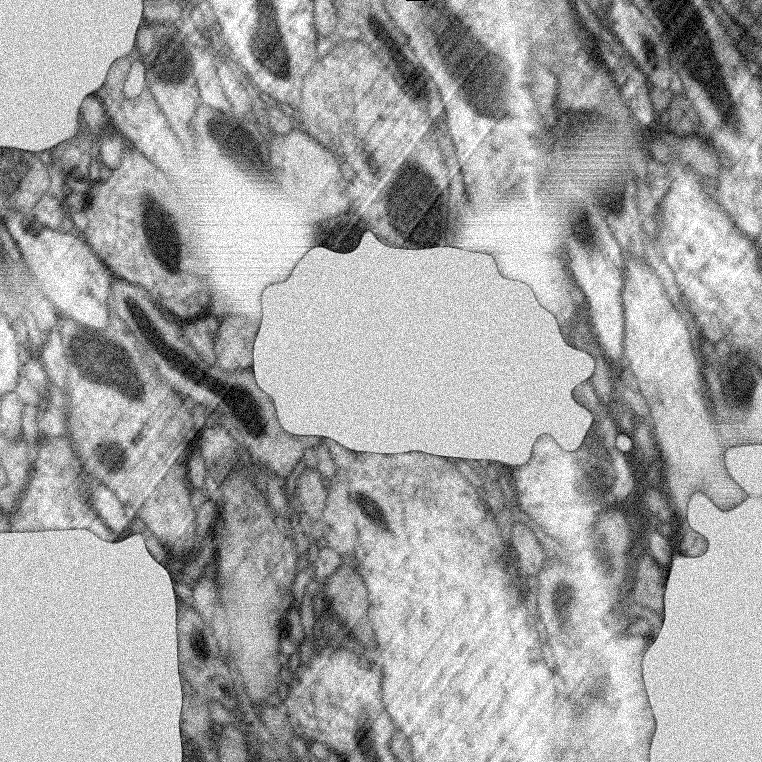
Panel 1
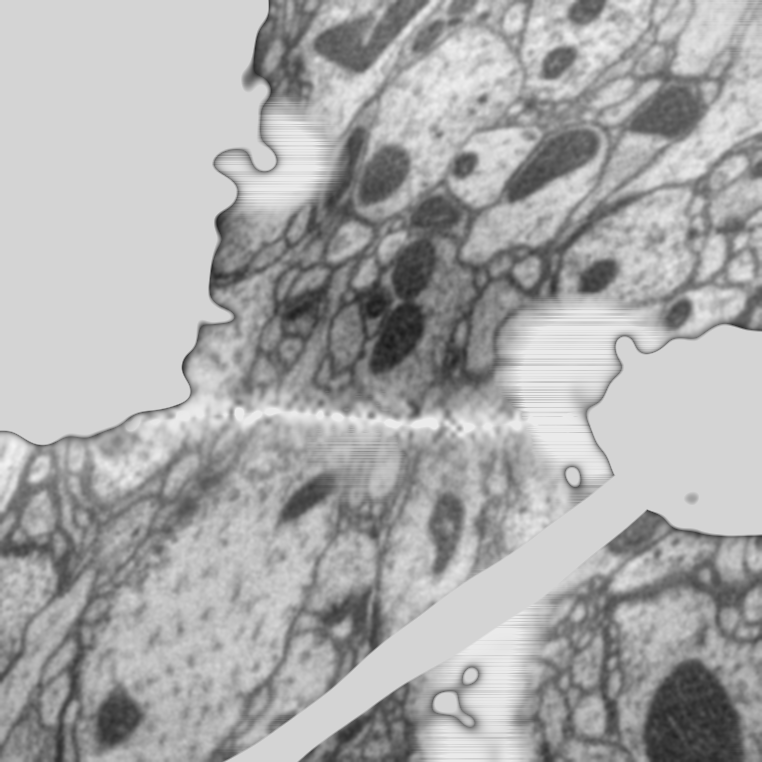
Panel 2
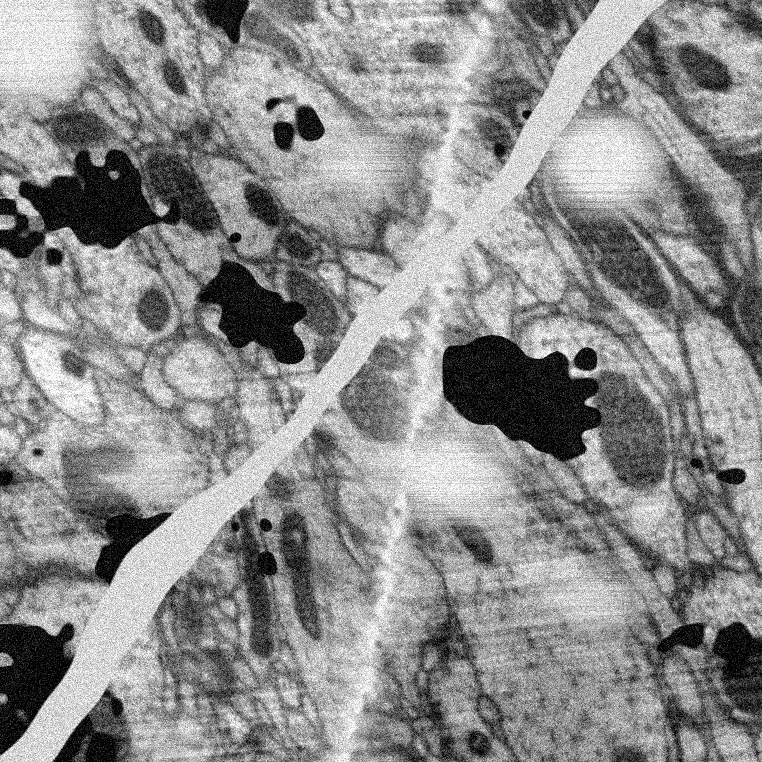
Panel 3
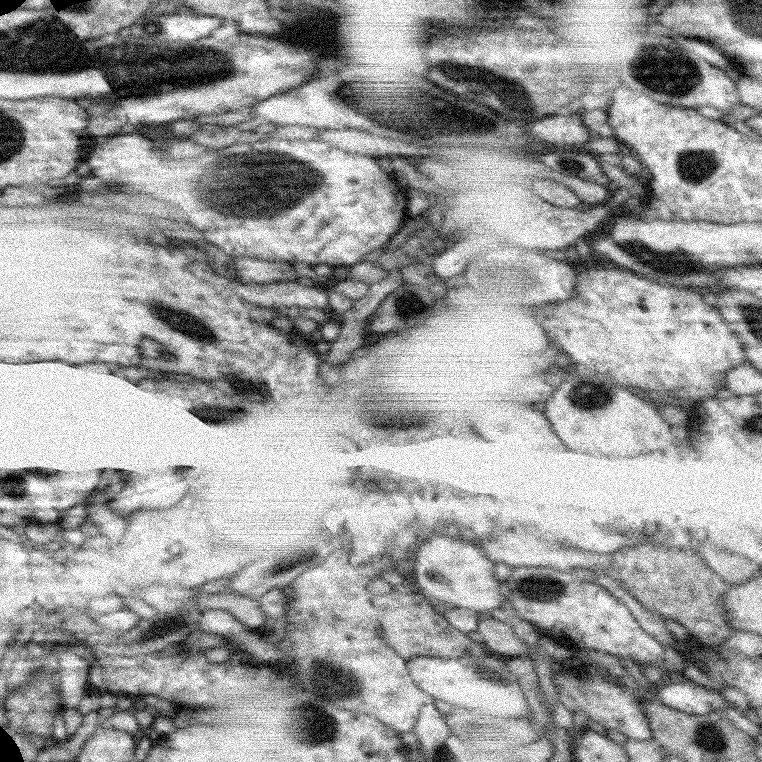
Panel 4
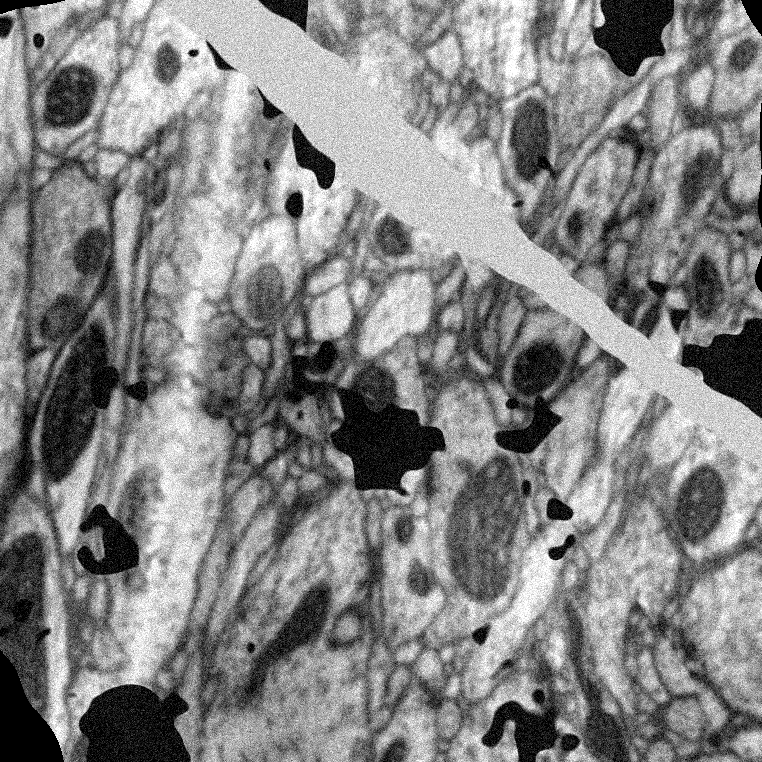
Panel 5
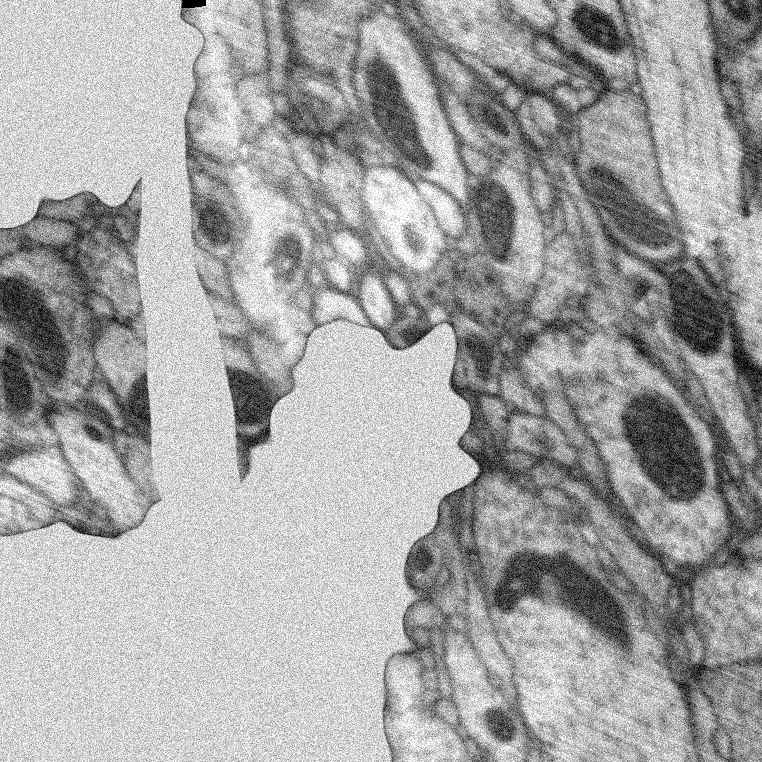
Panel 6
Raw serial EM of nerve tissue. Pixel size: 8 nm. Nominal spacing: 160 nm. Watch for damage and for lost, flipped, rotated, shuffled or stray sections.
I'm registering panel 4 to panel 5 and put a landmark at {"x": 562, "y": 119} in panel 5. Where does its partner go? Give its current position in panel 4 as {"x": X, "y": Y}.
{"x": 644, "y": 553}

